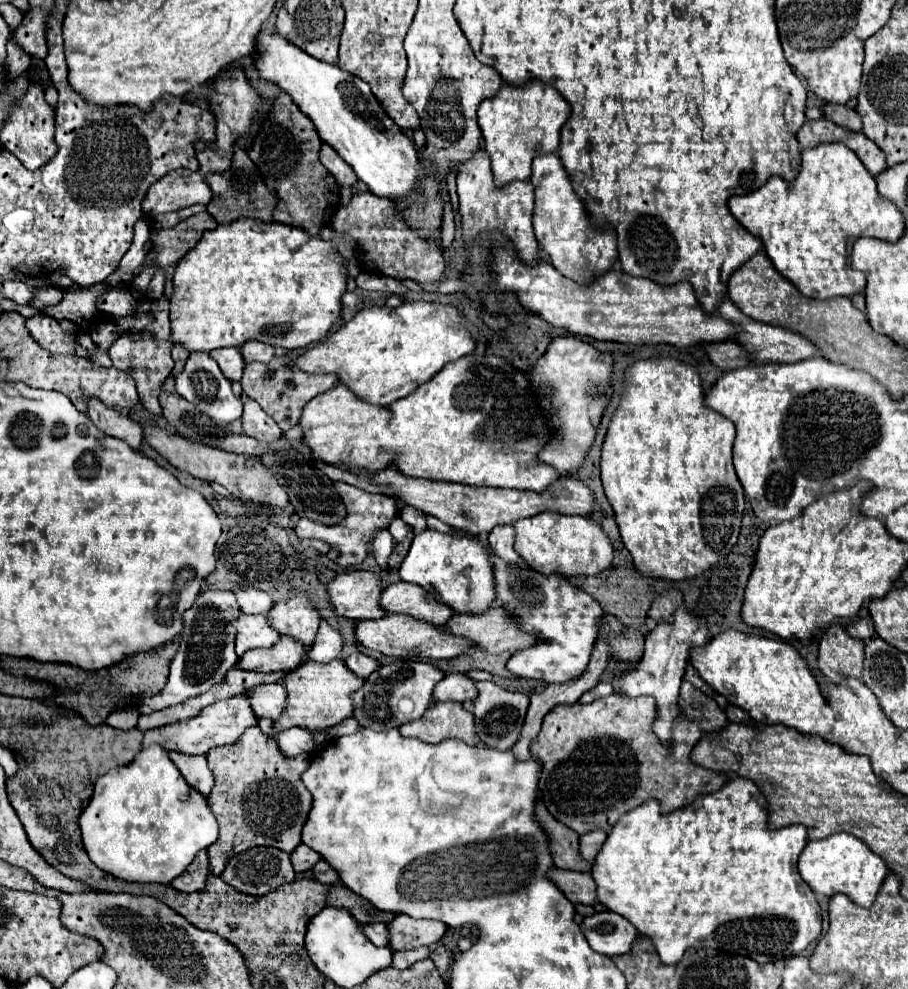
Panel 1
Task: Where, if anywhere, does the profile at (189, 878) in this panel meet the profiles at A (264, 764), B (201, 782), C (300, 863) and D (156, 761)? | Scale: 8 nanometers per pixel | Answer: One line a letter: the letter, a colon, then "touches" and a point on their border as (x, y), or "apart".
A: touches (209, 862)
B: apart
C: apart
D: touches (187, 866)

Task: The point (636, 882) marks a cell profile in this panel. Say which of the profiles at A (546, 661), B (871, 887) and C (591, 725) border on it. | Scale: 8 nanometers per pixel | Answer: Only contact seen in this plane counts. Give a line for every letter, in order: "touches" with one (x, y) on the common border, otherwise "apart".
A: apart
B: touches (800, 873)
C: touches (669, 812)

